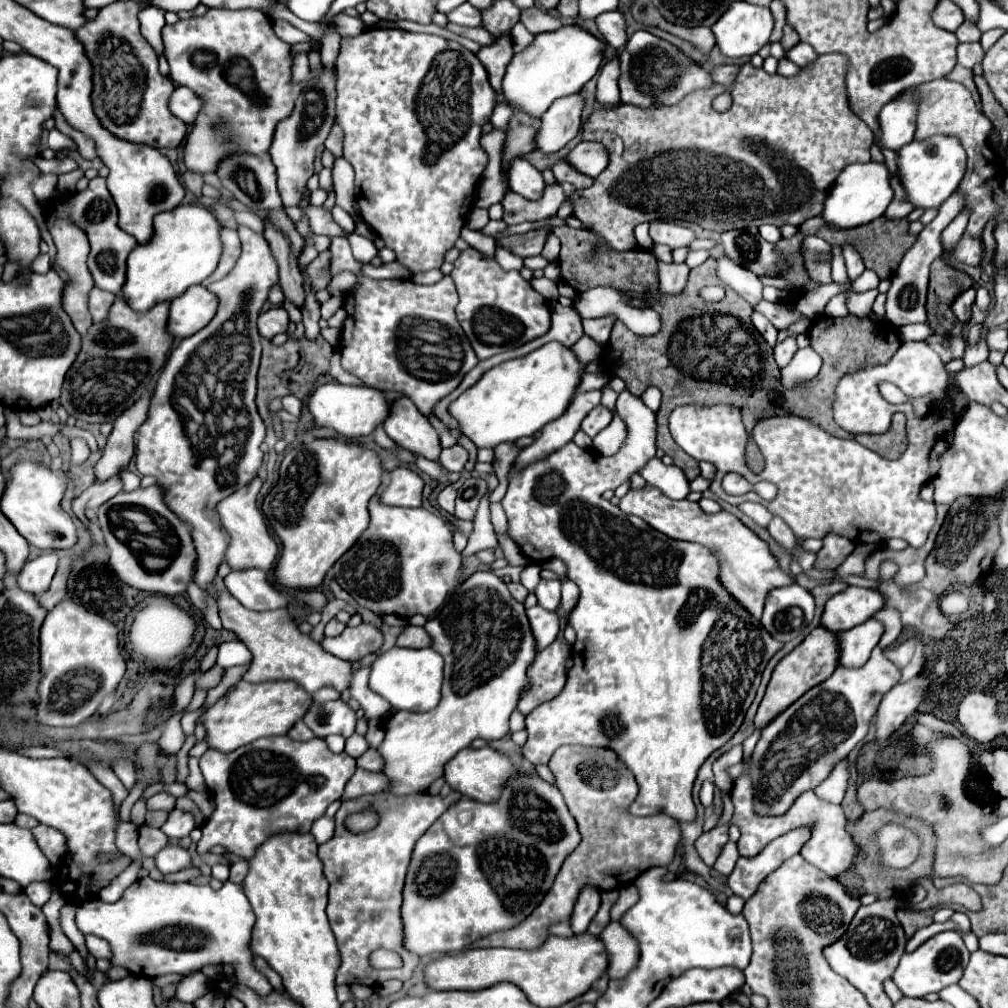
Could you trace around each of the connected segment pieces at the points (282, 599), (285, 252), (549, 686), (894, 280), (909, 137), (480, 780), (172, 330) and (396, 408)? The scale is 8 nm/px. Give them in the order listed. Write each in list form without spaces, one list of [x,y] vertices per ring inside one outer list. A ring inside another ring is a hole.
[[[261,569],[231,571],[225,577],[225,587],[237,601],[243,603],[243,607],[253,611],[279,609],[289,601],[289,595],[279,591]]]
[[[265,223],[265,239],[271,247],[271,253],[279,265],[279,283],[281,283],[281,289],[285,293],[287,299],[291,299],[297,307],[301,307],[305,295],[301,291],[301,273],[299,273],[299,267],[297,267],[297,259],[289,247],[289,243],[285,241],[285,237],[275,231],[271,225]]]
[[[554,641],[537,653],[527,669],[529,685],[523,689],[517,705],[523,715],[561,693],[566,682],[565,668],[570,651],[568,645]]]
[[[955,191],[941,207],[937,217],[925,225],[925,229],[919,233],[917,241],[913,243],[913,247],[903,255],[895,275],[891,277],[891,287],[887,291],[887,303],[885,303],[885,319],[889,323],[893,323],[895,327],[907,325],[907,323],[923,323],[925,321],[925,297],[927,297],[927,283],[929,281],[929,265],[943,255],[943,247],[941,247],[941,231],[959,215],[959,211],[963,209],[963,195],[959,191]]]
[[[903,91],[893,101],[883,105],[879,111],[879,137],[877,145],[883,149],[899,151],[903,145],[913,141],[917,95]]]
[[[467,747],[467,749],[461,749],[451,761],[445,763],[443,767],[443,777],[445,777],[445,783],[453,789],[453,791],[459,791],[461,795],[469,797],[469,799],[475,799],[475,801],[483,801],[483,803],[491,803],[497,799],[497,795],[501,793],[501,787],[505,783],[505,779],[509,779],[509,775],[515,775],[517,769],[513,767],[513,763],[509,761],[509,757],[489,749],[489,747],[483,747],[483,749],[473,749],[473,747]]]
[[[193,285],[171,301],[165,329],[175,339],[185,339],[203,329],[205,323],[213,319],[215,311],[217,299],[213,299],[213,293],[209,293],[203,285]]]
[[[409,397],[393,401],[389,417],[383,421],[385,433],[403,449],[419,453],[431,461],[439,461],[441,445],[439,433],[431,427],[427,417],[415,407]]]

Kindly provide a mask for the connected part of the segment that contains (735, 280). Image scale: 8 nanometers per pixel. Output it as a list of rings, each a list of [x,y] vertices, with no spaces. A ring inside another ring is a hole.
[[[725,253],[713,257],[717,267],[717,277],[731,289],[735,289],[743,299],[747,299],[751,305],[755,305],[759,299],[761,299],[761,291],[763,291],[763,285],[761,281],[757,279],[755,273],[751,273],[749,269],[733,263],[733,259],[729,259]]]

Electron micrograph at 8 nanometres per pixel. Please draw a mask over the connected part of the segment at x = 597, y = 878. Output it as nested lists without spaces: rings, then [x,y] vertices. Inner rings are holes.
[[[565,745],[553,753],[549,769],[555,775],[557,789],[579,825],[581,843],[565,859],[551,891],[545,895],[537,911],[525,919],[525,923],[497,935],[489,935],[473,943],[473,947],[537,949],[547,941],[551,925],[571,921],[575,901],[583,887],[591,885],[599,891],[623,889],[629,887],[643,871],[659,865],[667,867],[675,859],[677,845],[681,843],[679,823],[667,815],[633,817],[627,811],[631,801],[637,797],[637,783],[613,751]]]

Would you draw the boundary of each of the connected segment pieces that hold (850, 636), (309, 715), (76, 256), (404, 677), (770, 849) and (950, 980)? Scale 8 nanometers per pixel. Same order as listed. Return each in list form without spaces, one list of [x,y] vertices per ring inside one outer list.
[[[869,619],[845,633],[839,633],[839,667],[857,669],[863,667],[873,651],[873,647],[879,643],[879,637],[883,633],[883,625],[875,619]]]
[[[343,699],[327,701],[321,709],[315,709],[317,705],[311,703],[309,711],[303,717],[303,723],[317,735],[317,737],[327,737],[327,735],[343,735],[345,739],[355,733],[355,711],[345,703]]]
[[[57,221],[53,227],[49,227],[49,233],[53,237],[53,243],[57,247],[57,253],[55,253],[55,265],[59,269],[63,269],[69,277],[69,281],[65,283],[63,287],[63,295],[61,295],[61,305],[65,309],[65,313],[71,317],[73,321],[73,327],[85,335],[85,329],[91,327],[91,313],[87,309],[87,299],[89,299],[89,291],[93,289],[93,279],[89,275],[89,269],[87,269],[87,255],[89,255],[89,243],[87,243],[87,237],[85,233],[75,227],[73,223],[69,221]]]
[[[393,647],[381,655],[371,665],[369,687],[391,703],[393,709],[405,711],[429,711],[441,699],[443,683],[443,659],[433,649],[403,649]]]
[[[797,829],[797,831],[791,831],[789,835],[783,835],[775,841],[771,841],[755,857],[739,857],[733,873],[727,879],[729,889],[739,897],[749,899],[757,891],[759,883],[771,871],[777,869],[777,865],[781,865],[791,855],[799,853],[799,849],[803,847],[803,843],[807,839],[809,839],[809,831]]]
[[[945,931],[925,941],[913,953],[905,953],[899,961],[897,971],[893,973],[893,981],[905,997],[925,997],[929,993],[939,993],[947,985],[957,983],[961,979],[967,961],[969,951],[965,949],[961,935],[955,931]]]

